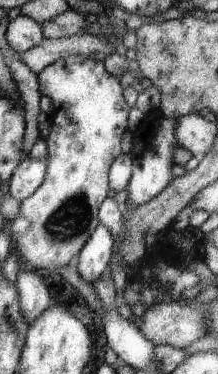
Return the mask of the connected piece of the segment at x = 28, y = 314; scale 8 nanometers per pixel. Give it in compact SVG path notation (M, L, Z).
M21 268L16 280L20 312L28 323L28 327L42 313L51 307L51 297L43 281L31 271Z

